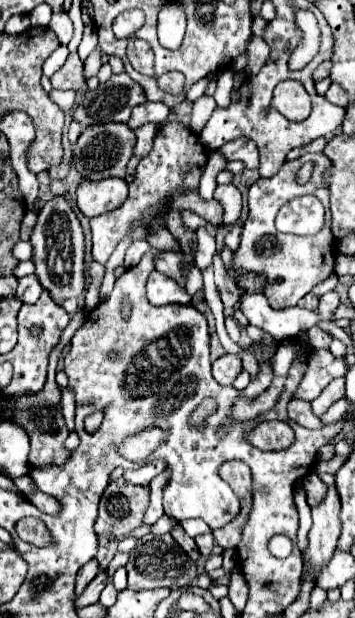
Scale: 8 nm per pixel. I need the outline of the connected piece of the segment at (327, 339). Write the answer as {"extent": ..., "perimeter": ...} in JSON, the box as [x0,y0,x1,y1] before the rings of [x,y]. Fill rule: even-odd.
{"extent":[307,326,333,349],"perimeter":[[[318,326],[308,330],[307,334],[314,349],[329,349],[333,340],[333,336],[330,333],[323,331]]]}

